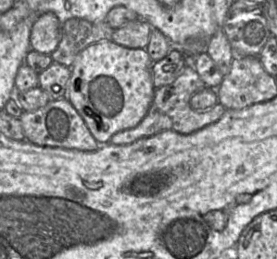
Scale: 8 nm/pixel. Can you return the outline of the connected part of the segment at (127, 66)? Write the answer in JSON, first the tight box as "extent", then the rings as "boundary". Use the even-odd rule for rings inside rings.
{"extent":[66,40,155,144],"boundary":[[[101,40],[90,44],[83,49],[75,58],[71,68],[71,75],[67,85],[67,96],[66,98],[71,102],[75,109],[79,112],[85,124],[89,128],[91,134],[99,142],[99,144],[106,144],[110,141],[110,138],[115,133],[133,128],[137,126],[147,114],[150,105],[153,101],[155,87],[152,81],[151,67],[154,62],[151,60],[149,54],[145,48],[127,48],[122,45],[115,43],[112,40]]]}

